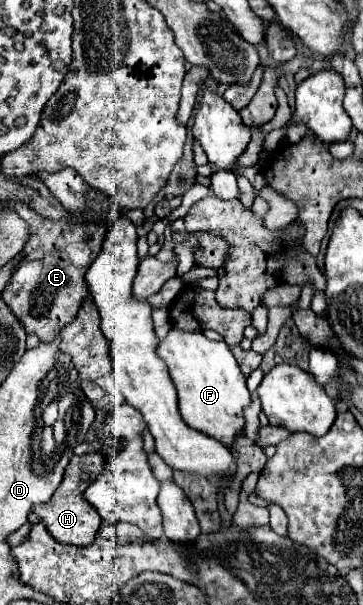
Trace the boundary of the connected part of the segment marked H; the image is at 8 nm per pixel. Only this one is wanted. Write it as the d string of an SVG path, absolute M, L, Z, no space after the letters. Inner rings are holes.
M91 451L89 455L81 455L81 457L73 455L67 469L65 469L63 481L57 487L57 491L53 493L51 501L45 503L45 505L37 505L33 509L33 513L45 523L45 529L51 533L51 537L55 537L55 541L59 541L63 545L77 545L77 547L85 547L85 545L93 543L93 539L99 531L99 525L101 525L101 517L83 499L83 489L87 487L85 477L95 479L97 473L101 473L103 465L105 465L105 455L101 451Z

